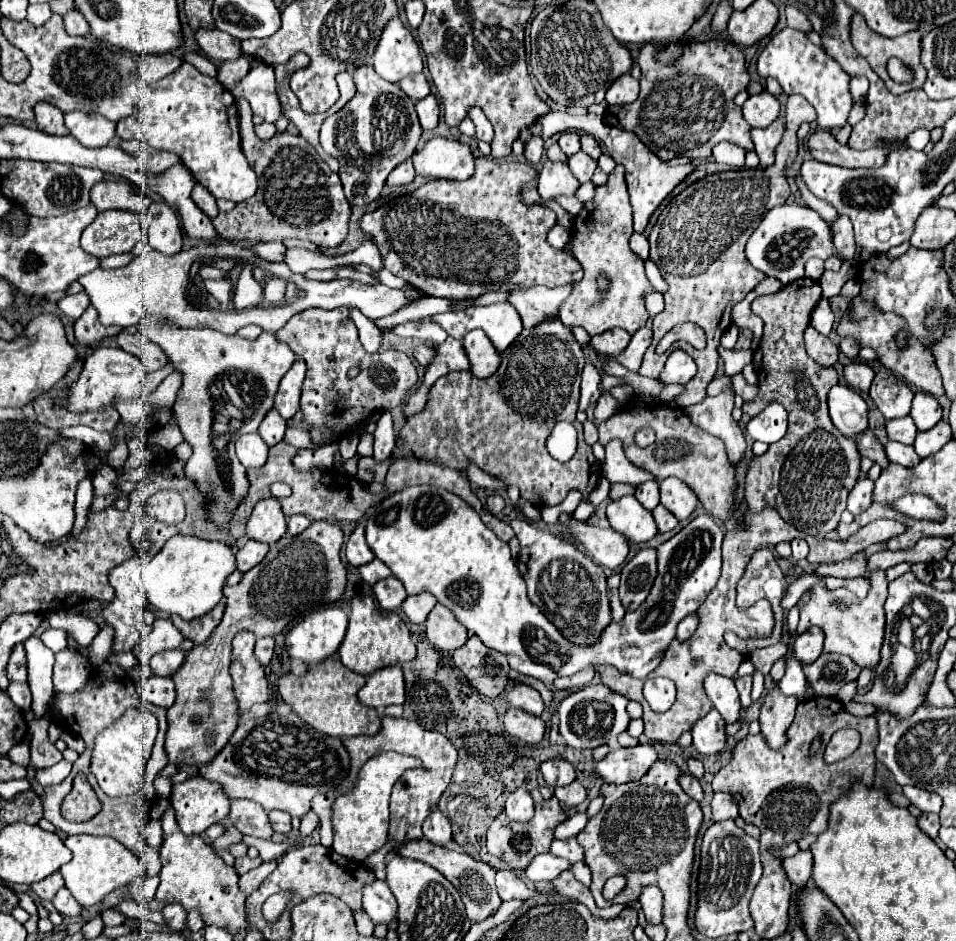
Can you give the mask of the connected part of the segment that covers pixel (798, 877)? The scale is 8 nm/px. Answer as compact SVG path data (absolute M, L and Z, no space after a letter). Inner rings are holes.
M800 851L794 857L784 859L784 869L788 879L796 887L804 887L812 875L812 851Z

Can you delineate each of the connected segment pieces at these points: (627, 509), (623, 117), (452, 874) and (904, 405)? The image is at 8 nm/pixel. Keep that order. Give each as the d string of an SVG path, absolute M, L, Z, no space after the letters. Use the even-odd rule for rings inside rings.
M628 495L618 501L610 501L606 509L610 527L622 533L630 543L646 543L656 537L658 527L652 517L652 511L644 509L634 495Z
M712 37L708 41L686 43L686 49L678 63L662 65L662 63L654 61L656 49L658 49L658 45L642 45L642 49L640 49L638 65L642 69L642 79L640 79L638 99L632 105L608 107L604 113L604 119L614 127L622 127L626 131L636 133L640 137L640 141L662 161L670 161L674 157L684 155L690 161L706 163L710 159L712 147L720 141L728 141L738 147L744 147L746 151L752 151L752 139L748 135L750 127L744 121L742 111L734 105L734 97L740 91L746 91L746 87L750 83L750 75L746 73L742 51L736 45L726 43L720 37Z
M420 839L420 841L414 841L414 843L404 843L398 849L398 855L424 861L424 863L432 865L434 869L438 869L444 877L448 877L450 883L460 891L462 901L466 905L466 913L468 913L470 921L474 921L474 923L484 921L486 915L488 917L494 915L498 911L498 907L502 905L502 899L500 899L500 895L496 891L496 885L494 885L496 869L490 867L488 863L484 863L484 861L478 861L478 859L474 859L474 857L462 853L462 851L454 851L454 849L448 849L448 847L428 843L426 839Z
M880 371L876 373L872 387L870 387L870 397L874 399L876 407L882 411L882 415L890 419L900 419L910 413L910 403L914 399L914 391L896 375L890 371Z

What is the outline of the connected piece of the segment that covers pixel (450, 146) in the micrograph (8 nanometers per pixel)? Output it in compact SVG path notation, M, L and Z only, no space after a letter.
M436 137L424 145L422 151L412 155L412 163L418 175L464 181L474 173L474 157L466 143Z

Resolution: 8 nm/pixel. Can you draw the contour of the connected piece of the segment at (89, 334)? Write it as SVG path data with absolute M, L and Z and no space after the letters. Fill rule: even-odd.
M88 307L86 313L76 321L74 325L74 333L76 333L76 341L84 347L90 347L94 343L100 343L104 337L112 337L118 335L122 331L122 327L104 327L98 321L96 309Z

